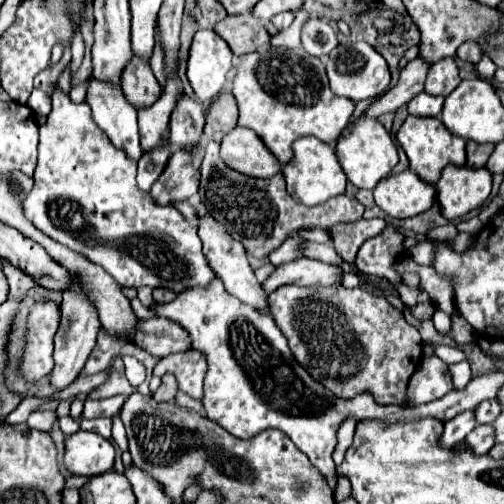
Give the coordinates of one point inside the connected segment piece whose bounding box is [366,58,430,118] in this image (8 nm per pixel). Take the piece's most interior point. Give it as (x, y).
(412, 78)

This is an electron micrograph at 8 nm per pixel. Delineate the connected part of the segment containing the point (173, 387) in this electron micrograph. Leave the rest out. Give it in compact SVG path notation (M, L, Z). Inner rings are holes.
M164 374L164 376L162 376L162 384L160 384L158 392L154 394L154 398L160 400L160 402L174 402L176 392L178 392L178 382L176 382L176 378L174 378L172 374Z

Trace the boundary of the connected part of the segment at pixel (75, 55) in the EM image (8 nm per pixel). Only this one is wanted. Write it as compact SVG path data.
M74 28L74 40L72 40L72 72L80 68L80 62L84 58L84 38L78 28Z

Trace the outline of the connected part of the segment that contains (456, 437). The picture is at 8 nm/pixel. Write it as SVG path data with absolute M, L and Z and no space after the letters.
M464 410L444 424L442 444L458 444L476 428L474 410Z

